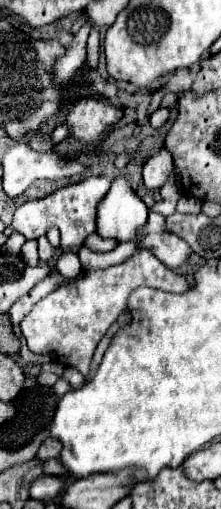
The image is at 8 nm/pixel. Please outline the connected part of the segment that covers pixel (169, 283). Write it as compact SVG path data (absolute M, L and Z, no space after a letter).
M138 250L134 256L116 266L82 272L72 282L58 286L54 292L38 300L20 324L28 348L38 354L48 354L54 362L64 366L74 366L88 376L98 342L126 310L128 294L138 286L150 286L164 292L184 292L190 288L184 276L168 270L150 250Z

